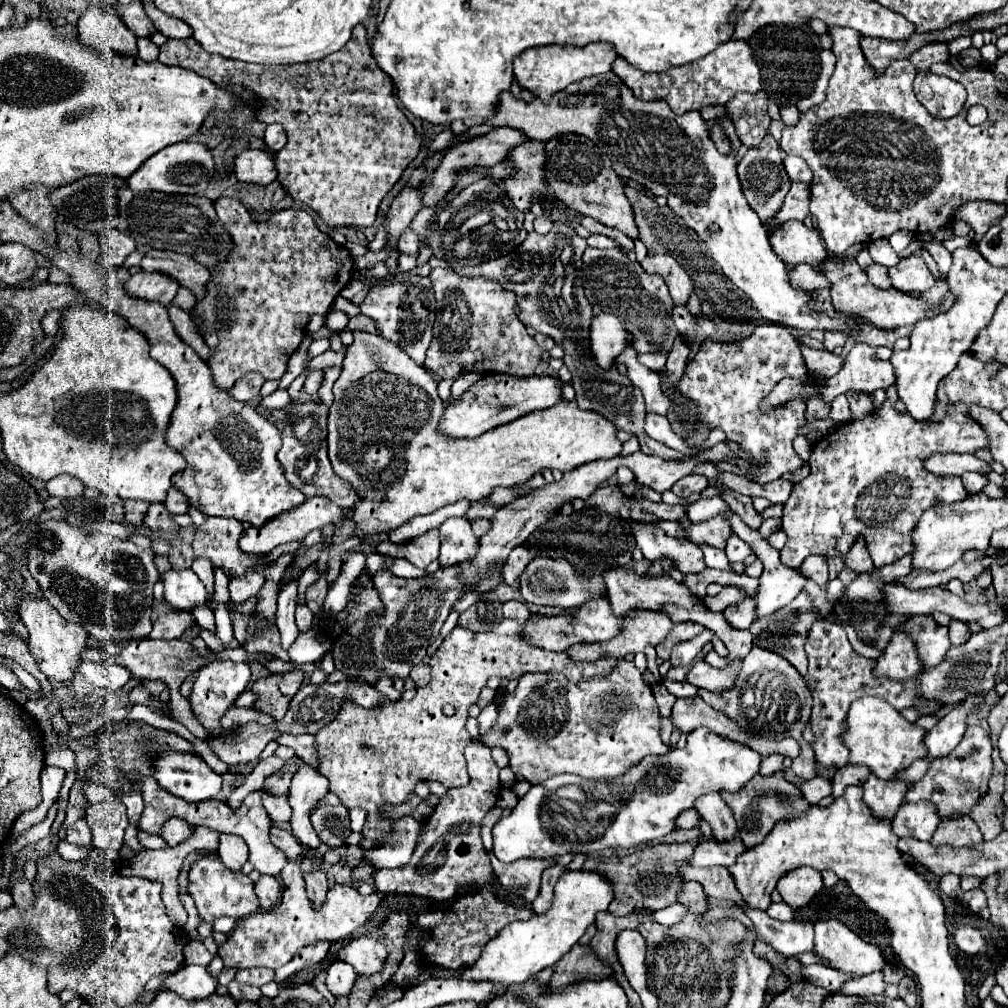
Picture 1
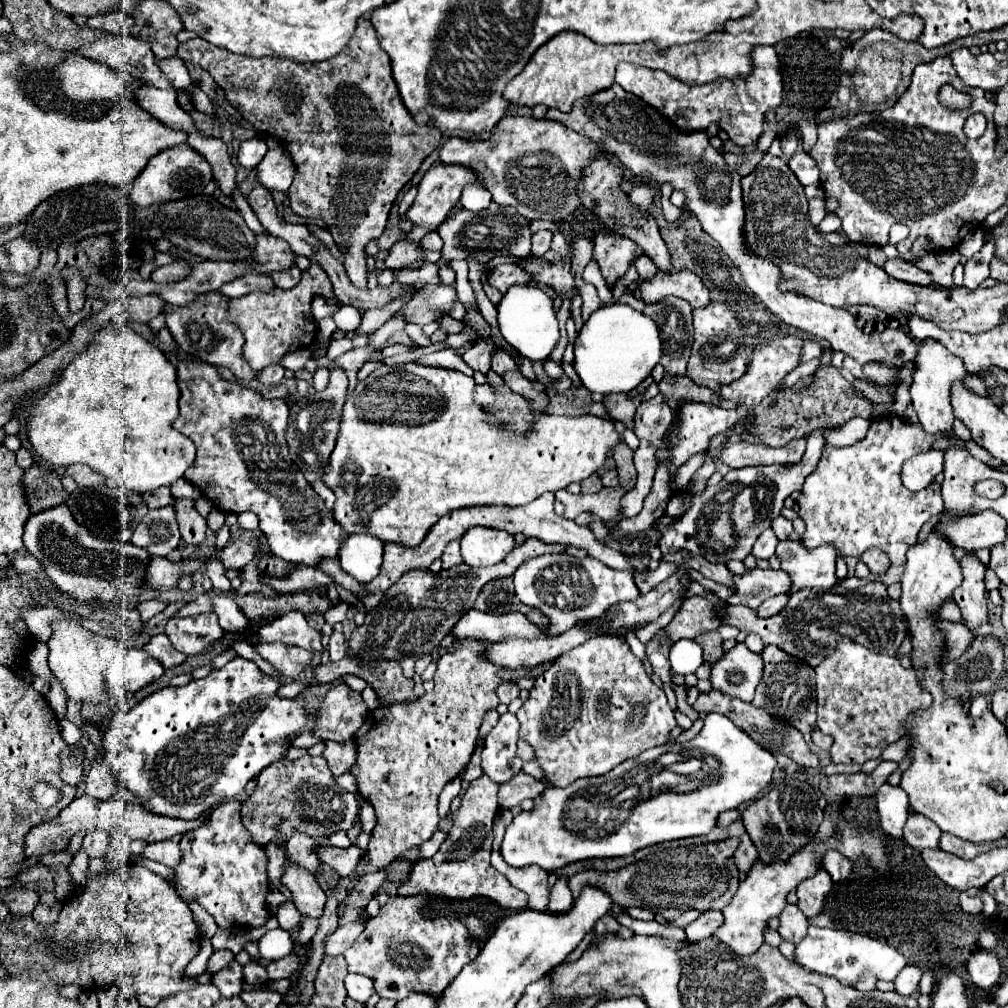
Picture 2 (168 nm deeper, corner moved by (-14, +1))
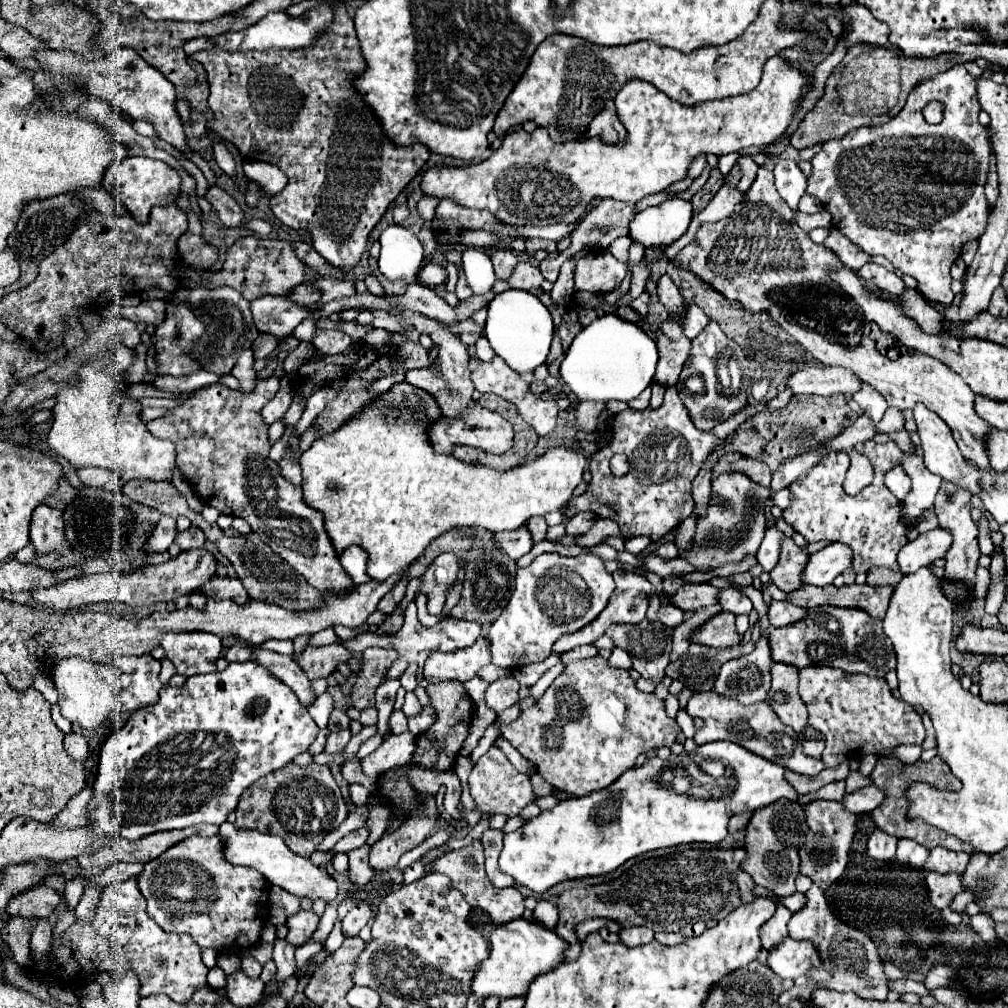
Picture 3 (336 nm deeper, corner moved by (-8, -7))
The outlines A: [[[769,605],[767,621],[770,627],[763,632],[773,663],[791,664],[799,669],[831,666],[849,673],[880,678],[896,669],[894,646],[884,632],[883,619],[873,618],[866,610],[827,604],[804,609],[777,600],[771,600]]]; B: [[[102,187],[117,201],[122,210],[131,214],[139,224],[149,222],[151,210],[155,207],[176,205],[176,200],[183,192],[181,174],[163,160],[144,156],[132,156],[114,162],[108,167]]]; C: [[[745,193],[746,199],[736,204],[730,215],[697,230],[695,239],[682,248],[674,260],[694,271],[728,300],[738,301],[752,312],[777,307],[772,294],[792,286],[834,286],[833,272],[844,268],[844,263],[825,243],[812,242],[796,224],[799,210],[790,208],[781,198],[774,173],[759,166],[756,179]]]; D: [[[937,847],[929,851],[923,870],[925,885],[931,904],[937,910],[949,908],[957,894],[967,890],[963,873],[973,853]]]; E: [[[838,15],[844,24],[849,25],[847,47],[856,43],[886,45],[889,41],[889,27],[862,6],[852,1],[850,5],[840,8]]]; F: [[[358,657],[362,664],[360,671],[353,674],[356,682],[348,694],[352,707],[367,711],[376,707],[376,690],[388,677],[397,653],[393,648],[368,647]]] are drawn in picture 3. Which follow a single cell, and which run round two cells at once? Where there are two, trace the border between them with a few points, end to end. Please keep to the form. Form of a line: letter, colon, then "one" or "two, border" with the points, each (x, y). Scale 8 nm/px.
A: two, border (807, 609), (803, 618), (799, 618), (786, 625), (770, 625)
B: one
C: one
D: two, border (925, 871), (933, 869), (942, 873), (951, 871), (962, 873)
E: one
F: one

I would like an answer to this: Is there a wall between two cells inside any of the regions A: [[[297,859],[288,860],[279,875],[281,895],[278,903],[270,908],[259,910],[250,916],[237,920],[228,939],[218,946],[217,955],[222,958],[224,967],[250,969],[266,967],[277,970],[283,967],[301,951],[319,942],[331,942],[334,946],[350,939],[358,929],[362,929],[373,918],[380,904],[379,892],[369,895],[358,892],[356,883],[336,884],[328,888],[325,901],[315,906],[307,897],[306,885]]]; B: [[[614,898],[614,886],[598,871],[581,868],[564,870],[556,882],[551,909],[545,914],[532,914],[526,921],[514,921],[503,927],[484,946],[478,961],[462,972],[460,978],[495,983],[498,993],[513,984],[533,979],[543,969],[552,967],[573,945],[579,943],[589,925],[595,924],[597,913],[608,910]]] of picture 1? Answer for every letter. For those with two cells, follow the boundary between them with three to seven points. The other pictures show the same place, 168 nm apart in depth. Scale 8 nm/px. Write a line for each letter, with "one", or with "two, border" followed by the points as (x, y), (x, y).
A: one
B: one

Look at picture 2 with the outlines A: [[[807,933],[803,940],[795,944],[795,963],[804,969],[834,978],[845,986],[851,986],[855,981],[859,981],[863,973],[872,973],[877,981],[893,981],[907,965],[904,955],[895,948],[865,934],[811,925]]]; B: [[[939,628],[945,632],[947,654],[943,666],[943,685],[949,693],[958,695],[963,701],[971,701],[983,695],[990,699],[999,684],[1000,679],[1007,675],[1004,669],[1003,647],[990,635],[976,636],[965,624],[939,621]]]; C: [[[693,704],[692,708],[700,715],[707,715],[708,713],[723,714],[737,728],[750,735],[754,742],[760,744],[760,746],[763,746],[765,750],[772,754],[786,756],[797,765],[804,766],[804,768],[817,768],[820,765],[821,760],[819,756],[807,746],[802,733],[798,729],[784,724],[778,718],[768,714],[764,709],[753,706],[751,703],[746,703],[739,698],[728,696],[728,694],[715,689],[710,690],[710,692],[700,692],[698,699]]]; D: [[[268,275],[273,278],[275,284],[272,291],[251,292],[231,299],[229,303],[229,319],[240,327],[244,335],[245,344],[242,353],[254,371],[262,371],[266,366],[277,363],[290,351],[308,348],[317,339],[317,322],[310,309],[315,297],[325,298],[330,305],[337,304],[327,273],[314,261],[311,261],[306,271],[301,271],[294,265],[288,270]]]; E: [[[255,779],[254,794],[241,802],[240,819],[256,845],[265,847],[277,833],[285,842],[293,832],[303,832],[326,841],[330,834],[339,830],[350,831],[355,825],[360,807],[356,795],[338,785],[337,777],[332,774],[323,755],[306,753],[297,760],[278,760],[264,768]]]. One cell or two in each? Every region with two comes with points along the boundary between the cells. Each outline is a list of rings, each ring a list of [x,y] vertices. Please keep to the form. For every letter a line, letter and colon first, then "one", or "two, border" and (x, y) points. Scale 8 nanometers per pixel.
A: one
B: two, border (977, 636), (965, 652), (956, 659), (945, 662)
C: one
D: two, border (301, 271), (297, 284), (287, 289), (275, 287)
E: one

